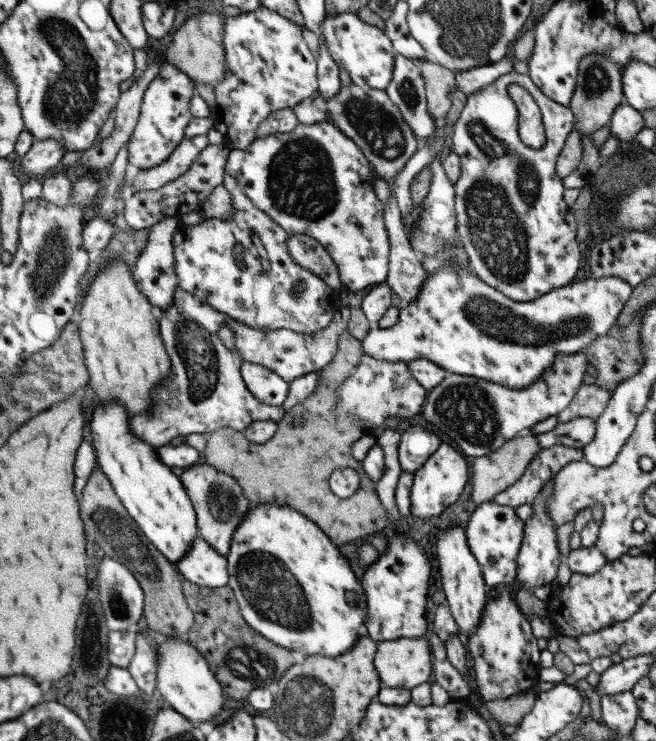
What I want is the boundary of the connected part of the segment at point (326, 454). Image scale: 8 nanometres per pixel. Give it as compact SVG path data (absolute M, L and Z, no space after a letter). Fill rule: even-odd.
M347 330L342 331L337 342L337 353L334 358L322 369L321 378L317 389L302 403L294 408L288 409L277 422L276 434L269 441L262 444L251 443L241 432L232 428L218 428L214 432L206 433L205 449L202 451L203 461L210 466L229 474L238 481L243 488L246 499L253 505L276 504L276 506L290 506L302 516L312 520L326 535L330 537L333 544L339 547L352 541L368 540L372 534L382 531L388 527L388 512L384 510L378 494L376 494L375 482L367 475L361 461L356 460L351 453L351 446L362 434L373 436L373 430L368 432L360 426L359 422L352 419L350 415L337 417L337 404L341 384L357 369L361 361L363 350L361 341L354 338ZM338 467L350 467L360 475L360 488L350 499L336 497L329 487L329 478L332 471Z

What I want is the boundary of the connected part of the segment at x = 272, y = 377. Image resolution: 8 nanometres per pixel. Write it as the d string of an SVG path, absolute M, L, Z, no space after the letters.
M244 361L241 375L250 392L264 404L280 407L289 393L289 383L273 370Z

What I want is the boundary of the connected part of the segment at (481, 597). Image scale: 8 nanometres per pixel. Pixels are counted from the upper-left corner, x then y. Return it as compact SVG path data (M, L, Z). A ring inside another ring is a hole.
M464 528L440 530L437 535L438 568L446 595L446 605L458 626L458 634L464 638L474 636L482 620L482 611L486 606L488 586L483 579L482 569L470 552Z

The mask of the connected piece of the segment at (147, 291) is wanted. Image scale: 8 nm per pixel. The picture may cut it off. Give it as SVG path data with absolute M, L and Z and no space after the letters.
M167 216L160 222L147 227L147 232L145 233L147 237L146 246L138 255L131 272L134 282L138 284L138 290L146 296L152 306L158 306L162 311L172 304L176 290L181 289L178 287L178 277L176 276L174 266L173 244L170 241L171 235L179 229L181 224L182 221L179 217Z

